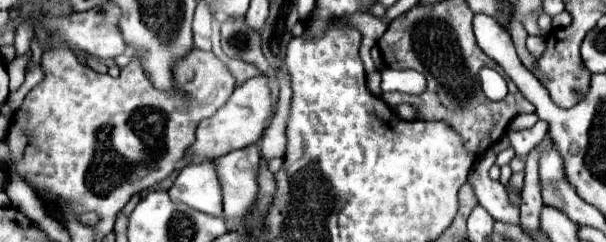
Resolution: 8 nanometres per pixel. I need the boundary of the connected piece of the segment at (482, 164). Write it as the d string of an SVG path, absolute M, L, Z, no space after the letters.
M490 148L474 162L468 174L468 184L472 186L480 206L486 208L494 220L518 224L518 208L508 202L504 186L488 176L488 170L494 164L494 160L496 160L496 152Z

